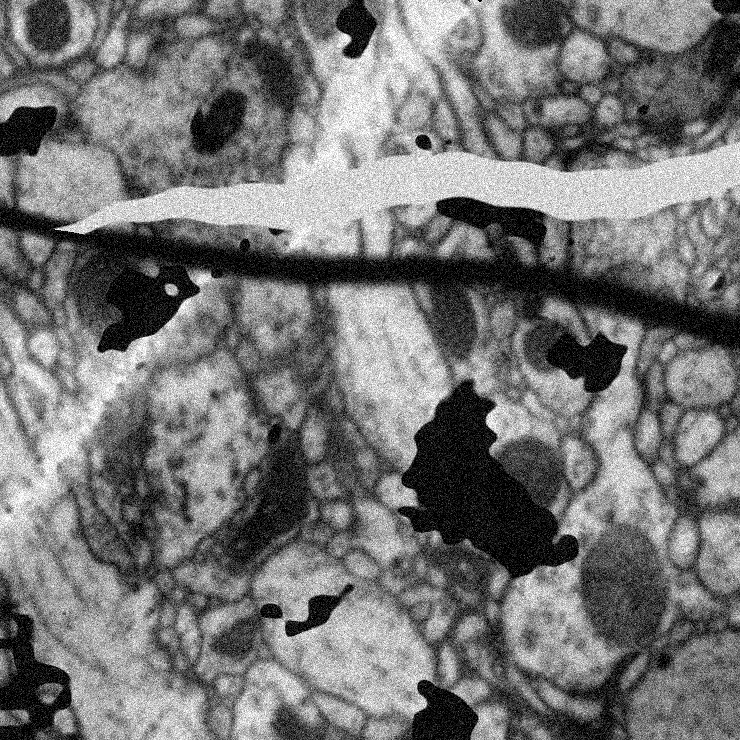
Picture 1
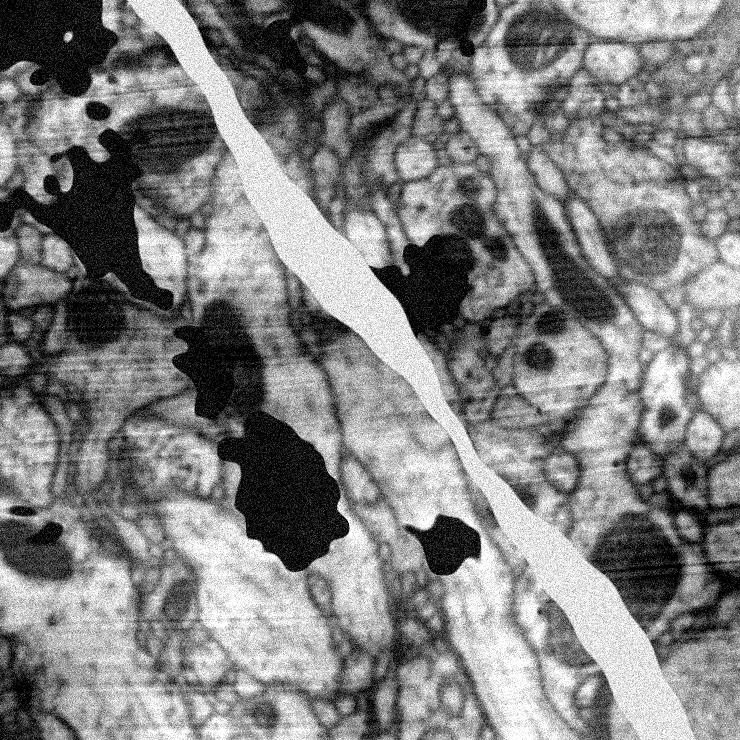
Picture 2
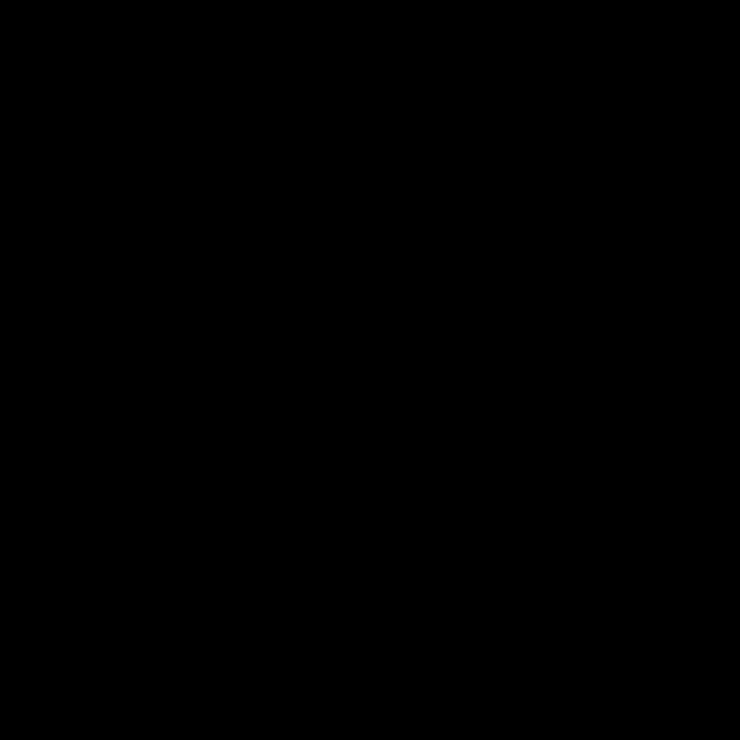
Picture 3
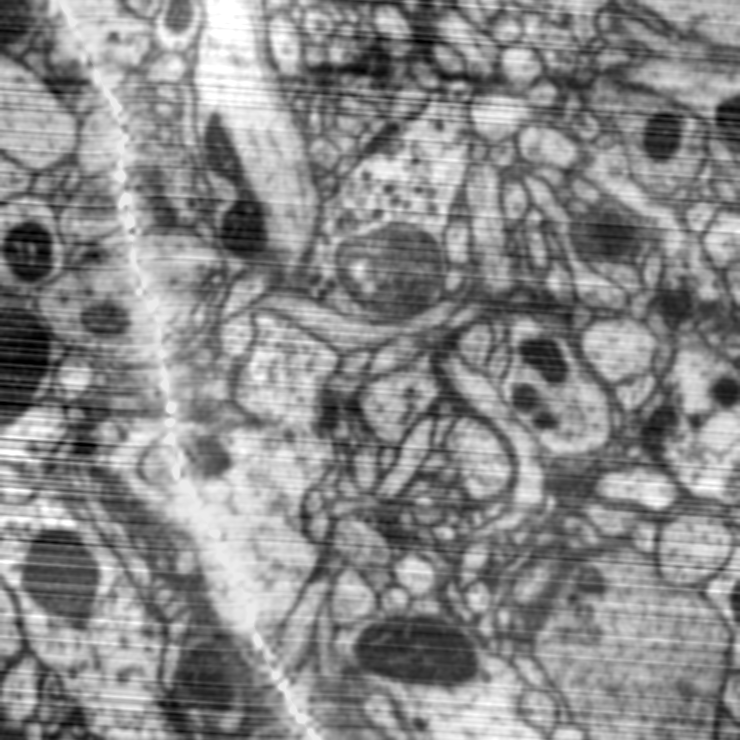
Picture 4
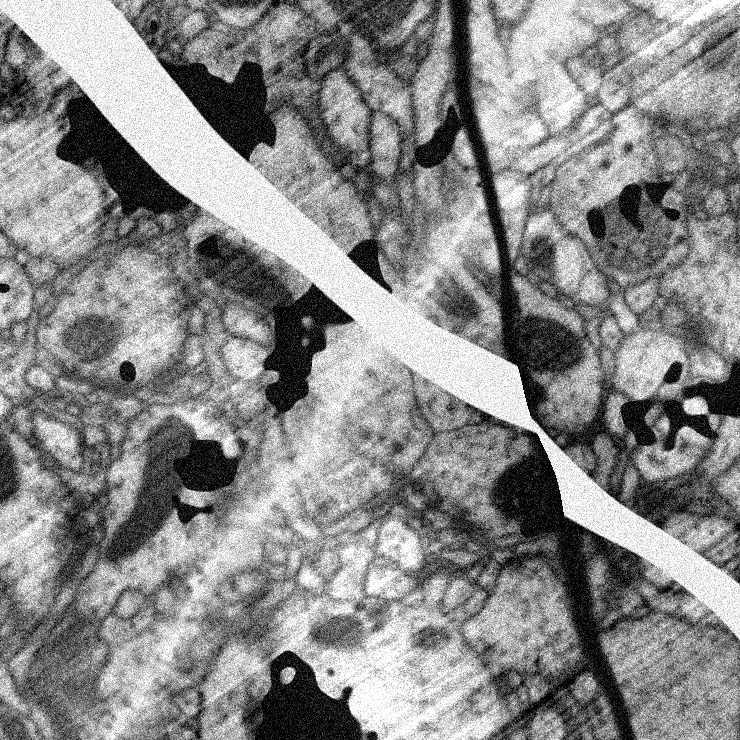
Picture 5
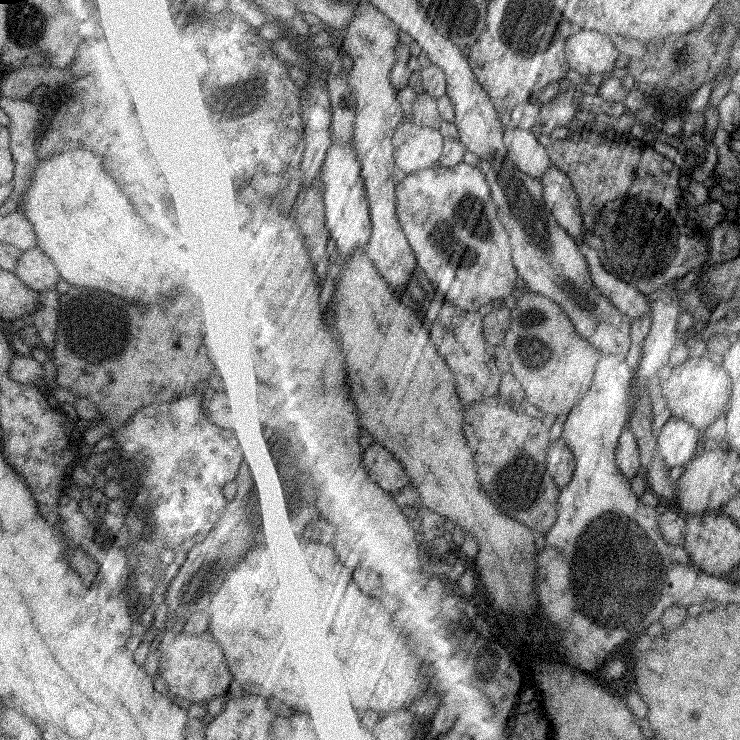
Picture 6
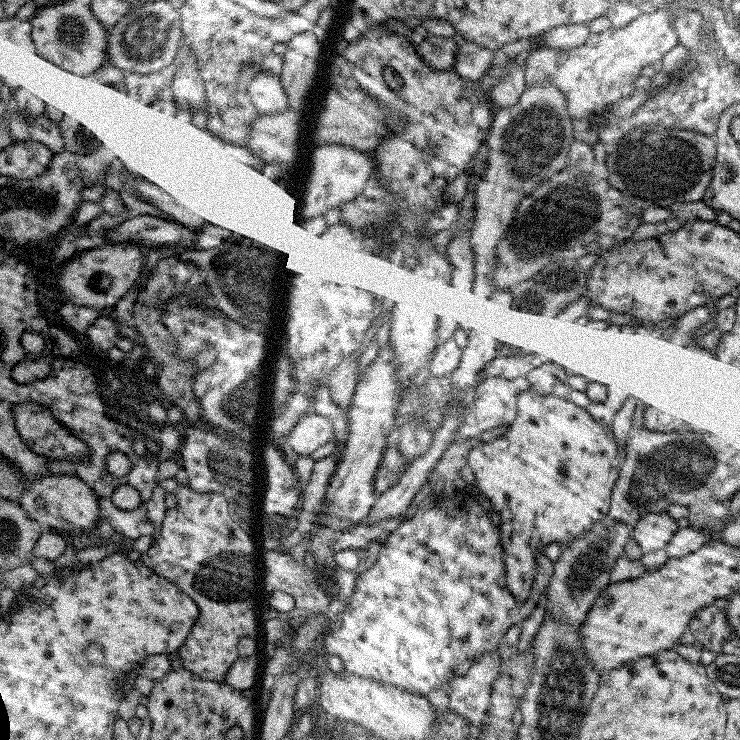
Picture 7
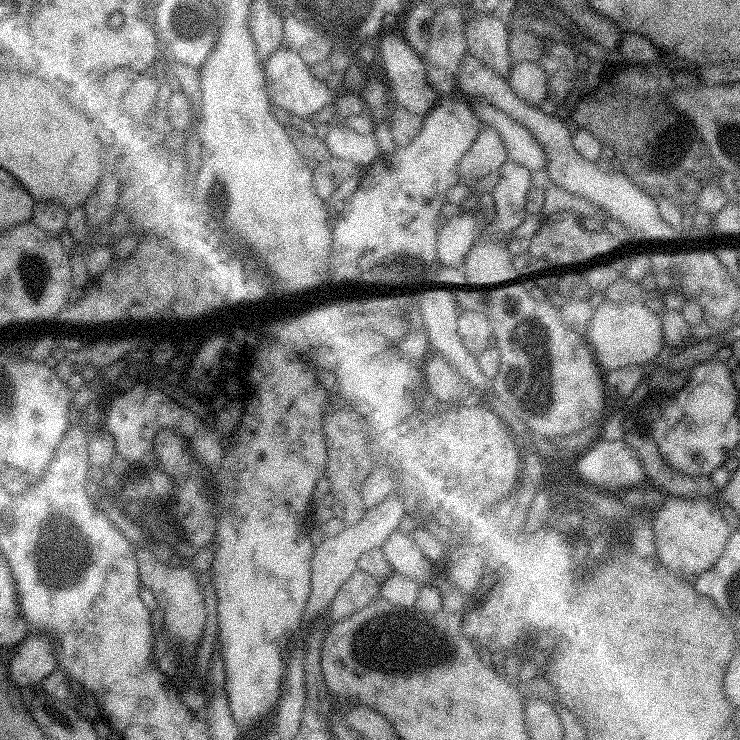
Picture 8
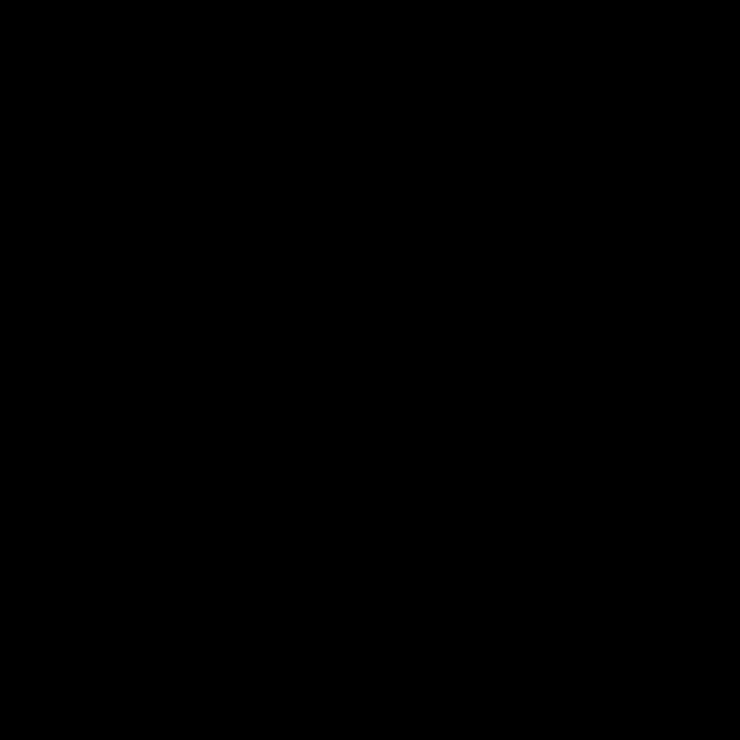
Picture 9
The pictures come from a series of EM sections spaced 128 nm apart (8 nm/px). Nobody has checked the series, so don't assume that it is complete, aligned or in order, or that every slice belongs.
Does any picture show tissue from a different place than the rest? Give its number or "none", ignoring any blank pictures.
7

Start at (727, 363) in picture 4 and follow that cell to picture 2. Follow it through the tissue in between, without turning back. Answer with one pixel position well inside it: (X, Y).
(704, 437)

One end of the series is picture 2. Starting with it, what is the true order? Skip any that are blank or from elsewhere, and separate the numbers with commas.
2, 6, 1, 5, 8, 4

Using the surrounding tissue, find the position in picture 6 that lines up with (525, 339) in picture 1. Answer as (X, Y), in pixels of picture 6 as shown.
(516, 346)

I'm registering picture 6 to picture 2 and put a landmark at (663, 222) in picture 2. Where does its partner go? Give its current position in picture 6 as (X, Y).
(654, 216)

